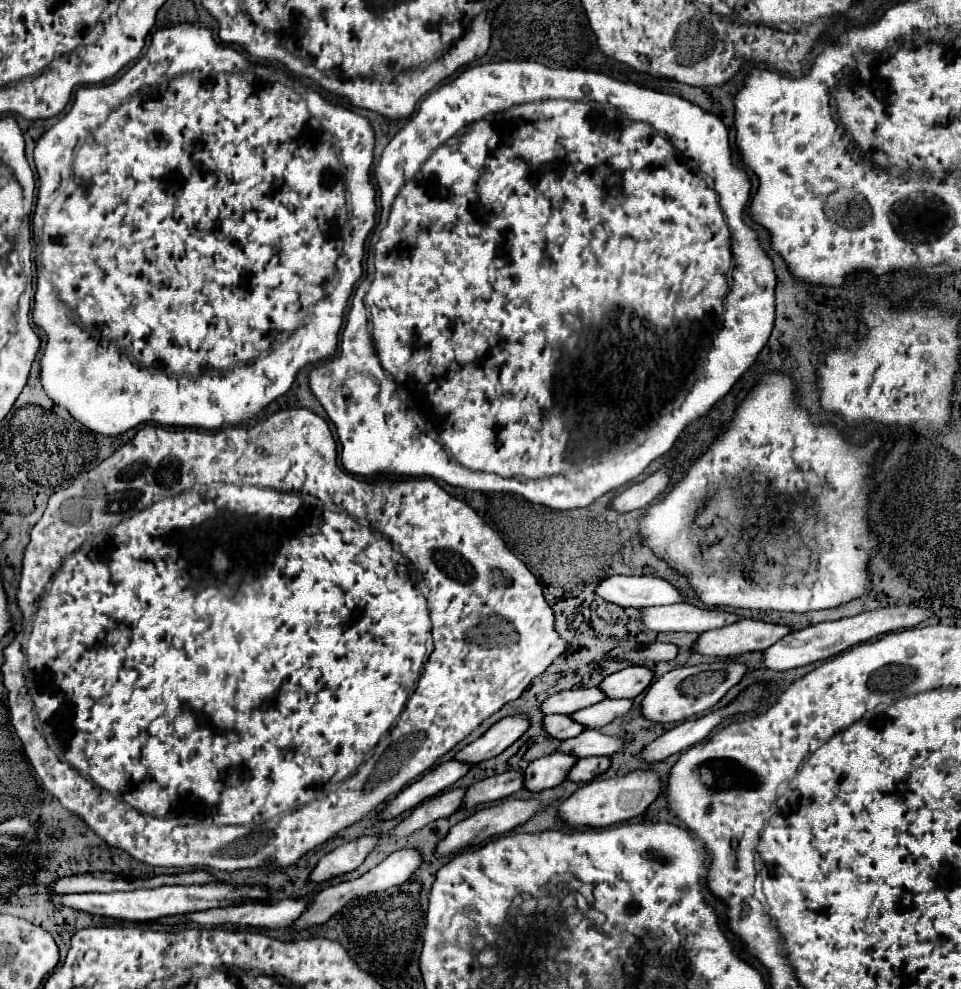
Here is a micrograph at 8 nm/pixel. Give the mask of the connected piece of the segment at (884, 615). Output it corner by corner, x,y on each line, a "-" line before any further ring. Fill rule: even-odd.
888,606
888,608
878,608
872,612
862,612
858,616
850,616
850,618
842,618
842,620
834,620
834,622
822,622
816,626
808,626
804,630
796,630
788,636
784,636
782,640
778,640
776,644
772,644
768,650
764,650
764,664
770,670
790,670
790,668
798,668
798,666
806,666
818,660
828,660
856,644
868,642
876,636
882,636
886,632
894,632
894,630
902,630
902,628
912,628
918,626
920,622
932,618
932,610
924,610
920,606

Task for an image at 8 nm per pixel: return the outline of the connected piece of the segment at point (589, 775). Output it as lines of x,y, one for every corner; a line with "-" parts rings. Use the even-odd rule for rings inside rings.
590,756
590,758
580,758
574,768
568,774
568,780
574,782
590,782
596,776
604,774
610,768
612,760
610,756

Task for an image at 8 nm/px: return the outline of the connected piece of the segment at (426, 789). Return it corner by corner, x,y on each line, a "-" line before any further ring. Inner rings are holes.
448,760
442,762
440,766
436,766
434,770
426,772
420,780
416,780
414,784
410,784
408,788
404,788
380,814
380,818
396,818
398,814
402,814
404,810
410,810
414,806
418,806
420,802
424,802
426,798
432,798
436,794
440,794
442,790
446,790
448,786
452,786
458,778
462,778
472,766
468,762
460,762
460,760

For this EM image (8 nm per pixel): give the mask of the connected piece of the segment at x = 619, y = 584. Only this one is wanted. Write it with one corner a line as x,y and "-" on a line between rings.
610,576
600,582
596,594
622,608
650,608
686,602
674,584
656,576

